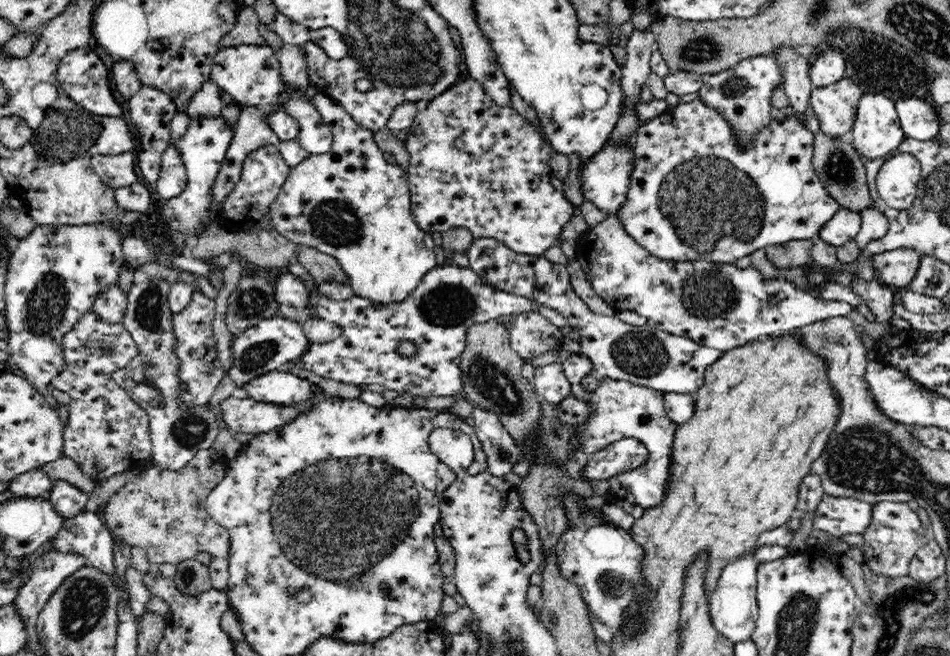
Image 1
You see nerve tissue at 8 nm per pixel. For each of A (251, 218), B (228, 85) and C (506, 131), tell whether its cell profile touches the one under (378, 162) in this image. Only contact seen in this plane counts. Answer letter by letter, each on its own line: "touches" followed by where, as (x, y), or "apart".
A: touches (275, 199)
B: touches (327, 125)
C: touches (410, 206)

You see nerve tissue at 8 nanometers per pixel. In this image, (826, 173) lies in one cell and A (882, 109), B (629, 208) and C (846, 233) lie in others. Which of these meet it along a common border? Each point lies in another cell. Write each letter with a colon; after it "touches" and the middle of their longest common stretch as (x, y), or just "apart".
A: touches (857, 152)
B: touches (818, 176)
C: touches (850, 209)

